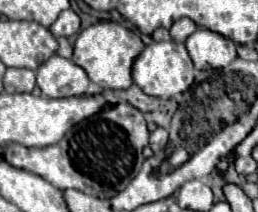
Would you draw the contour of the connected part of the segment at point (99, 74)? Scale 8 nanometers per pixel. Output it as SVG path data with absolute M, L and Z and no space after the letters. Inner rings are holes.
M98 21L78 33L72 61L80 65L100 89L128 89L132 85L132 61L140 49L144 49L144 43L136 33L112 21Z

